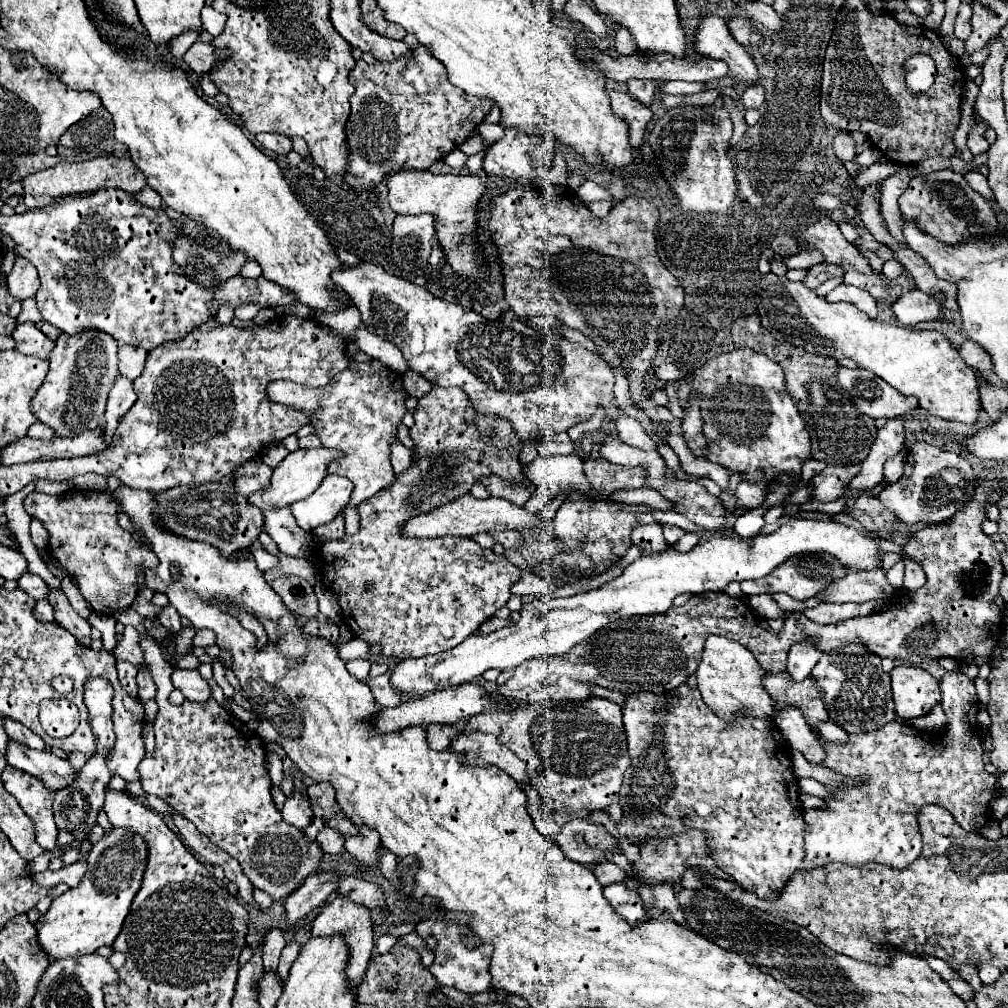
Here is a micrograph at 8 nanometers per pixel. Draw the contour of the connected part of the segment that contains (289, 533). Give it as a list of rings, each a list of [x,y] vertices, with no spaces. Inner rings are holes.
[[[268,509],[263,512],[264,529],[276,541],[278,549],[290,557],[310,557],[312,535],[300,529],[290,513],[290,509]]]

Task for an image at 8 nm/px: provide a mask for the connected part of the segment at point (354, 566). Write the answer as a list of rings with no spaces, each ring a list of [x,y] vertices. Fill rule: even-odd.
[[[432,383],[432,389],[418,399],[414,421],[416,423],[408,429],[408,433],[414,441],[414,449],[418,451],[416,461],[412,461],[402,475],[396,475],[390,485],[378,491],[376,497],[370,497],[356,507],[360,515],[360,529],[356,535],[322,541],[322,545],[316,547],[324,561],[324,565],[318,565],[322,583],[338,595],[346,625],[358,639],[364,639],[368,645],[378,643],[384,655],[394,655],[400,659],[442,653],[476,633],[484,621],[488,621],[500,607],[508,603],[512,595],[510,587],[520,579],[520,569],[504,555],[500,557],[492,549],[482,549],[471,538],[402,537],[402,533],[398,533],[398,525],[402,525],[406,517],[414,517],[414,513],[428,513],[446,501],[454,501],[454,497],[470,493],[474,483],[480,483],[480,477],[486,477],[486,473],[506,477],[510,485],[514,485],[514,481],[526,481],[526,485],[532,485],[518,463],[522,439],[514,433],[510,421],[504,417],[478,413],[463,390]],[[368,581],[374,583],[372,589],[366,589]]]

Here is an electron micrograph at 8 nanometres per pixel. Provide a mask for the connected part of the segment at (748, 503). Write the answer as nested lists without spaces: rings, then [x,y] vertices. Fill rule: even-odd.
[[[742,481],[736,489],[736,499],[738,499],[738,505],[736,505],[734,511],[748,509],[748,507],[760,507],[762,499],[764,499],[764,489],[758,487],[756,483]]]

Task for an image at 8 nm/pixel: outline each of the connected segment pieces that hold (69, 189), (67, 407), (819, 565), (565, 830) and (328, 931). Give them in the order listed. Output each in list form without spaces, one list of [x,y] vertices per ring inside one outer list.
[[[104,155],[104,157],[90,159],[90,161],[80,161],[80,163],[58,163],[50,169],[36,171],[36,173],[30,173],[30,175],[22,177],[20,183],[22,183],[22,189],[24,189],[22,203],[28,209],[34,209],[34,207],[48,205],[56,197],[74,195],[74,193],[90,193],[90,191],[96,191],[100,187],[118,187],[118,189],[124,189],[128,193],[138,193],[146,187],[146,177],[134,165],[134,161]]]
[[[94,329],[84,331],[76,337],[62,333],[56,339],[54,351],[50,351],[50,371],[46,381],[30,403],[32,413],[48,425],[56,437],[78,437],[86,429],[96,429],[102,423],[108,391],[118,377],[118,355],[116,341]]]
[[[796,555],[788,561],[784,561],[778,571],[758,579],[758,581],[742,581],[742,593],[744,595],[762,595],[762,593],[786,593],[786,595],[794,595],[796,599],[808,599],[814,597],[818,591],[822,591],[828,583],[832,583],[834,579],[840,579],[846,575],[846,569],[832,559],[830,555]]]
[[[574,819],[566,823],[552,839],[568,859],[586,865],[596,863],[602,849],[608,853],[620,849],[618,841],[602,825],[588,823],[586,819]]]
[[[336,893],[334,899],[330,903],[326,903],[324,907],[320,907],[320,913],[318,917],[314,919],[312,923],[312,935],[344,935],[348,947],[350,947],[350,961],[348,961],[348,977],[350,977],[350,983],[352,987],[356,989],[356,985],[360,983],[366,967],[368,967],[368,961],[372,957],[372,949],[374,949],[374,929],[372,929],[372,921],[370,921],[370,909],[366,909],[366,905],[358,905],[354,901],[350,901],[346,895],[340,895]]]

